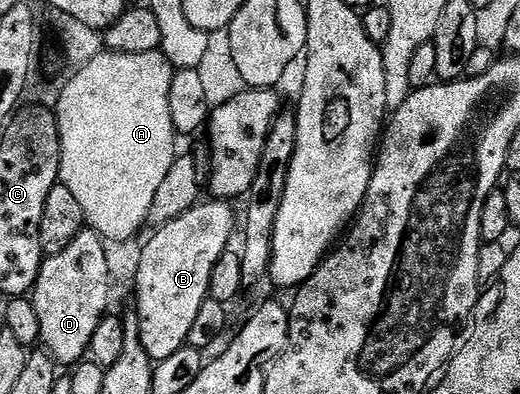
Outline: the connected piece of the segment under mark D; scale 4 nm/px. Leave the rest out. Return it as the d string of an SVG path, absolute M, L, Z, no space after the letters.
M93 229L82 230L60 255L52 255L43 260L38 278L32 290L32 300L36 307L36 316L40 319L41 344L45 352L54 358L59 366L73 366L87 356L92 334L100 327L100 319L107 316L110 305L110 261L106 258L107 242L103 241Z

